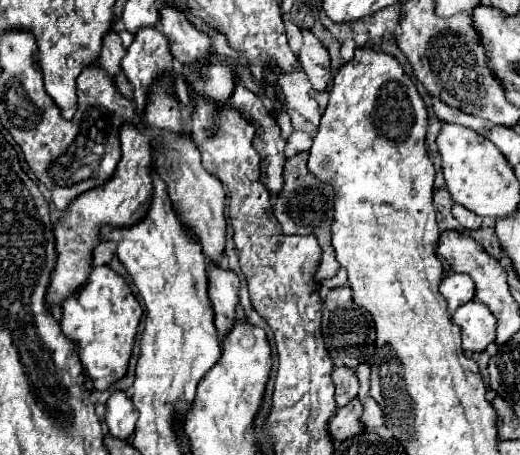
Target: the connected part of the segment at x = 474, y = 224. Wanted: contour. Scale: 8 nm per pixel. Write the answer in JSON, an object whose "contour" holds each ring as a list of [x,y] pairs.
{"contour":[[[459,203],[453,205],[453,215],[455,215],[455,219],[457,219],[465,229],[469,229],[469,231],[479,229],[479,227],[481,227],[481,221],[483,221],[479,215],[471,213],[469,209],[463,209],[463,205],[459,205]]]}

